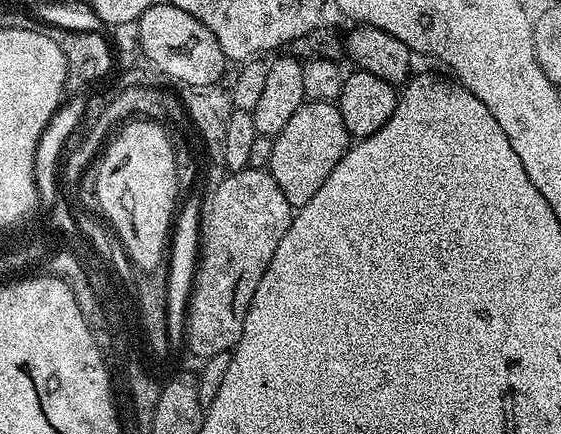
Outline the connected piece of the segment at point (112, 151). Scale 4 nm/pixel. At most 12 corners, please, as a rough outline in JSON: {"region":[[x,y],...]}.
{"region":[[124,122],[94,168],[98,210],[132,267],[164,266],[176,148]]}

